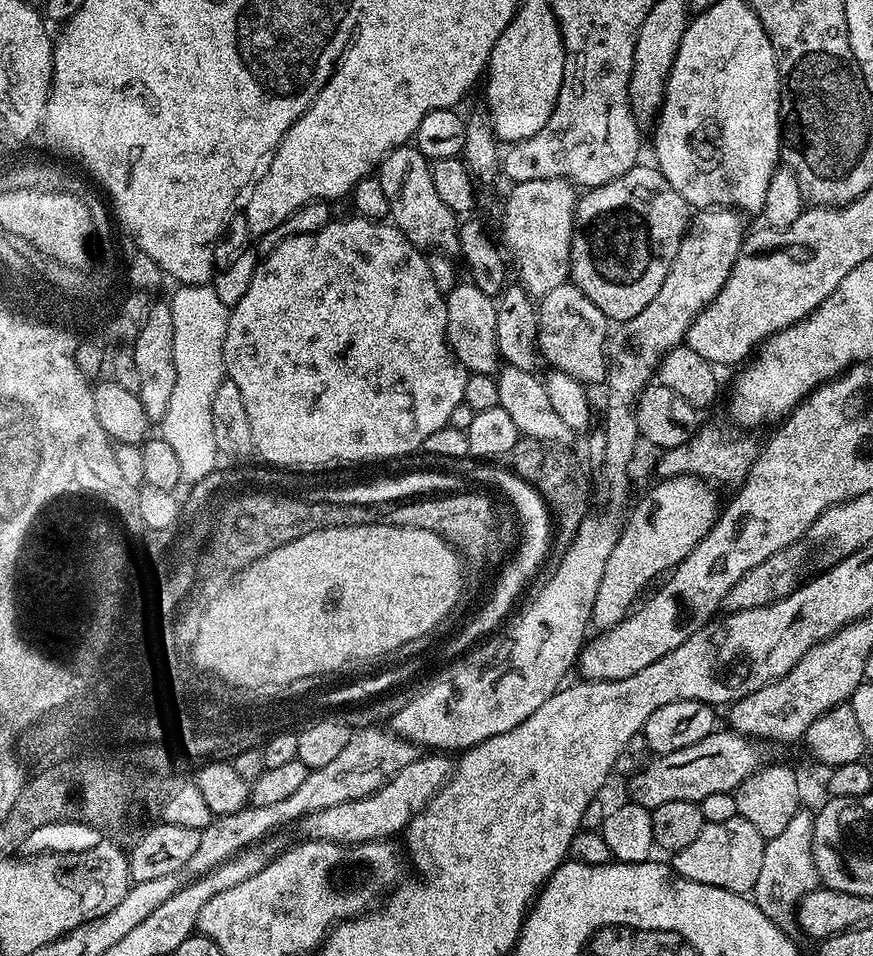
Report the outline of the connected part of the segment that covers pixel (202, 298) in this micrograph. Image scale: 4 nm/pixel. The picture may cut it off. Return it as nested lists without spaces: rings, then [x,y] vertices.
[[[211,283],[206,284],[186,284],[175,289],[177,292],[170,296],[172,313],[174,314],[174,390],[170,397],[170,407],[167,408],[163,420],[159,421],[159,435],[166,442],[170,442],[170,447],[173,448],[174,454],[178,457],[178,463],[182,466],[182,481],[185,485],[193,486],[200,480],[206,478],[218,468],[218,453],[216,443],[214,442],[214,414],[212,407],[214,406],[214,394],[218,394],[218,386],[226,379],[224,371],[224,339],[226,338],[226,330],[228,329],[228,313],[229,309],[218,299],[218,294],[212,289]]]

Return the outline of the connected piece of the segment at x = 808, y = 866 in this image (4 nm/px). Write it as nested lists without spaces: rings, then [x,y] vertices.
[[[801,810],[790,818],[790,826],[778,834],[778,838],[767,841],[762,854],[762,871],[758,873],[758,882],[753,886],[751,895],[756,905],[775,924],[788,926],[793,923],[800,899],[810,894],[820,884],[820,875],[814,866],[812,839],[814,838],[814,816],[810,811]]]

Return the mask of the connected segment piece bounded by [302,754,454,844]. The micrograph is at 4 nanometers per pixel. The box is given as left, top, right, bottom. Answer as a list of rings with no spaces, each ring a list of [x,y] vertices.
[[[420,754],[410,766],[402,766],[394,778],[390,778],[377,792],[371,792],[366,798],[358,798],[350,802],[342,802],[338,806],[330,806],[326,810],[311,812],[302,820],[304,836],[309,840],[329,840],[335,844],[364,844],[368,840],[392,838],[395,832],[403,833],[416,813],[422,811],[428,803],[442,790],[454,771],[453,757],[448,754]]]

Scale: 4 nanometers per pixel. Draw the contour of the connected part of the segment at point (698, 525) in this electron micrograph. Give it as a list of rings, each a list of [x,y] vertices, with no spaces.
[[[670,476],[656,483],[660,484],[654,485],[641,498],[632,517],[623,521],[620,537],[598,586],[598,598],[594,598],[593,629],[605,630],[621,624],[641,599],[640,591],[655,576],[663,577],[682,563],[720,517],[722,500],[720,502],[716,497],[717,489],[710,486],[709,481],[701,480],[699,476]]]

